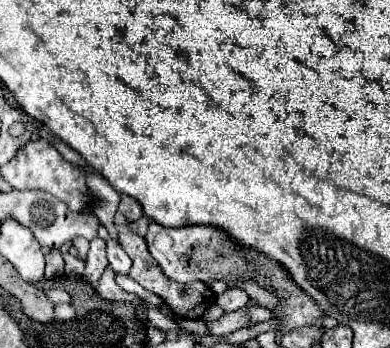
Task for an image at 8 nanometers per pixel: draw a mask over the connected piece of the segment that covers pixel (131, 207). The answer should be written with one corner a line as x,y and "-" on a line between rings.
121,196
119,212
121,212
129,222
133,222
133,220
137,220
137,218
141,218
141,216
143,216
143,210
141,210
139,202
137,202
137,200
133,200
131,196

